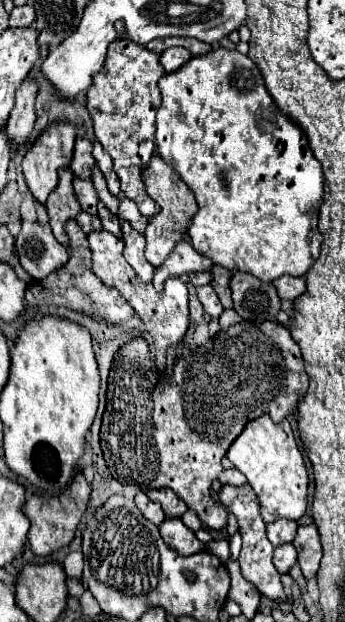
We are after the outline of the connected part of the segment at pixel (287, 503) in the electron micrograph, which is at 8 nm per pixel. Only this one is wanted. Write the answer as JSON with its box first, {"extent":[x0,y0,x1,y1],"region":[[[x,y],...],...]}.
{"extent":[227,413,309,523],"region":[[[265,413],[259,419],[249,421],[241,437],[237,437],[229,447],[227,459],[249,479],[249,485],[259,497],[261,517],[265,523],[277,521],[279,517],[299,519],[305,513],[309,475],[287,419],[281,423],[273,423],[271,417]]]}

